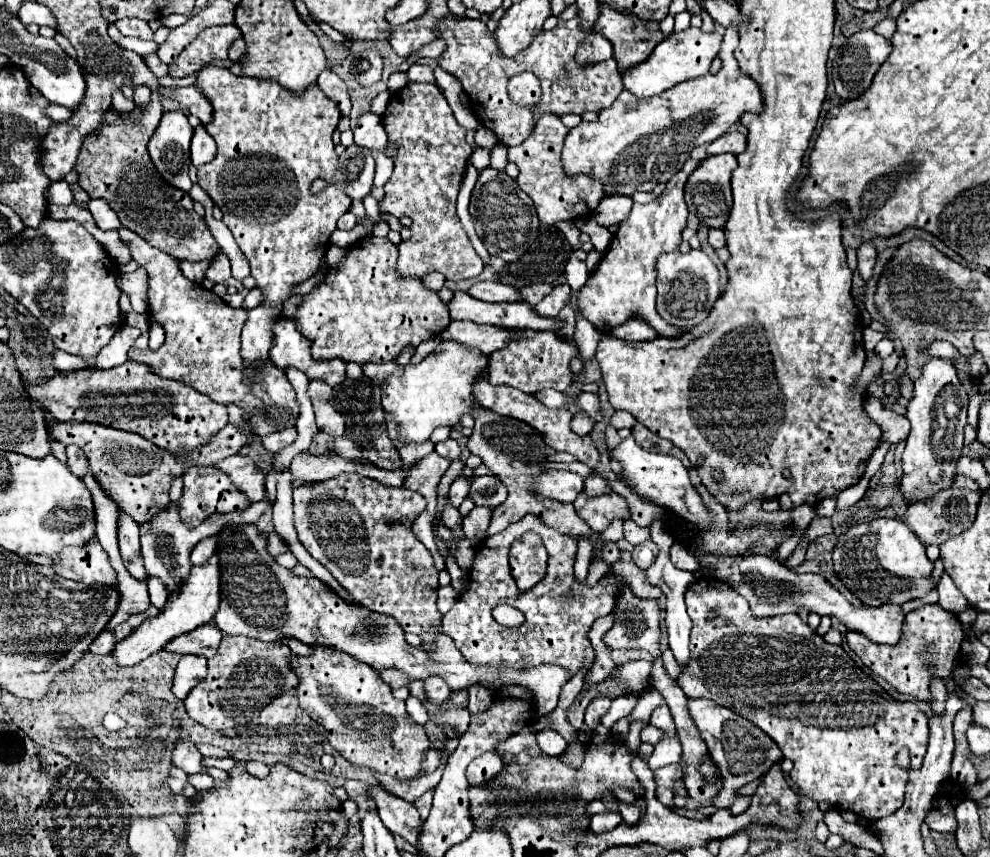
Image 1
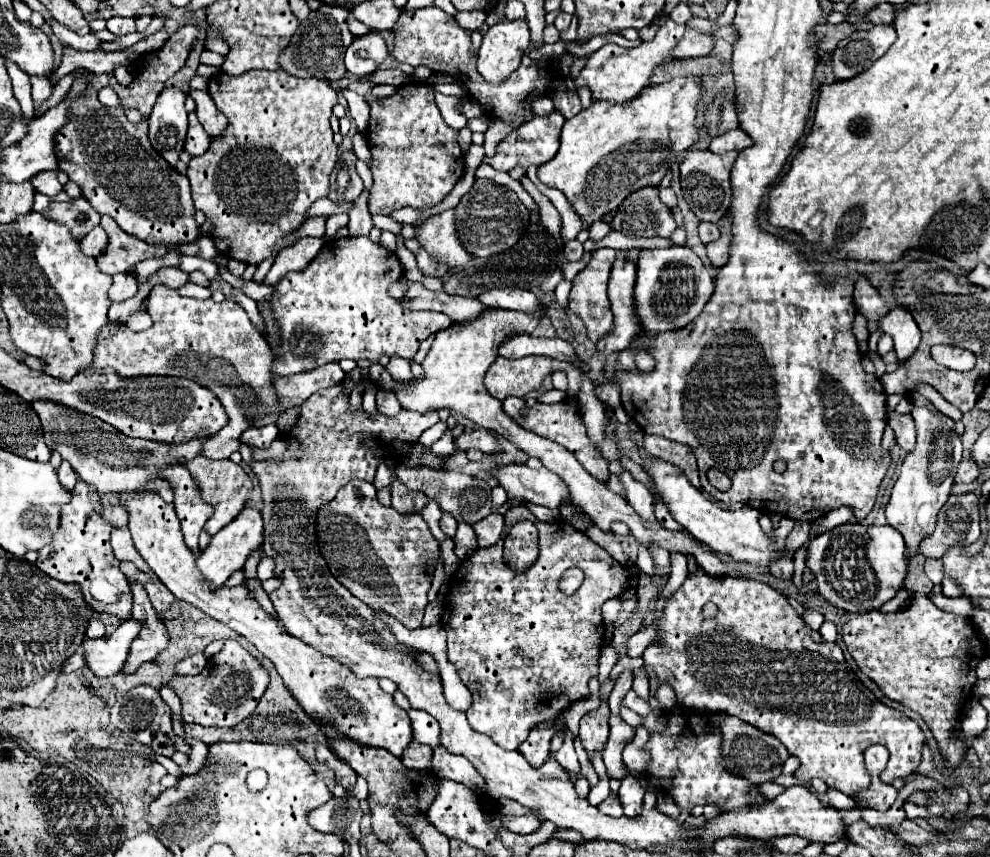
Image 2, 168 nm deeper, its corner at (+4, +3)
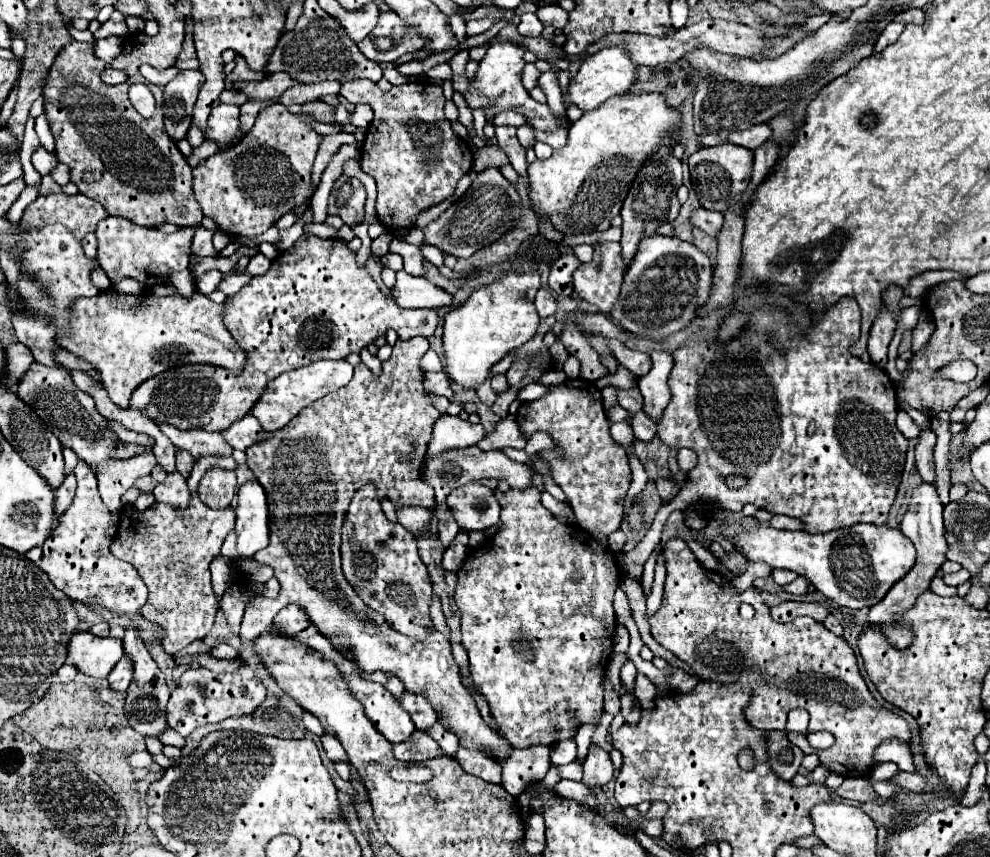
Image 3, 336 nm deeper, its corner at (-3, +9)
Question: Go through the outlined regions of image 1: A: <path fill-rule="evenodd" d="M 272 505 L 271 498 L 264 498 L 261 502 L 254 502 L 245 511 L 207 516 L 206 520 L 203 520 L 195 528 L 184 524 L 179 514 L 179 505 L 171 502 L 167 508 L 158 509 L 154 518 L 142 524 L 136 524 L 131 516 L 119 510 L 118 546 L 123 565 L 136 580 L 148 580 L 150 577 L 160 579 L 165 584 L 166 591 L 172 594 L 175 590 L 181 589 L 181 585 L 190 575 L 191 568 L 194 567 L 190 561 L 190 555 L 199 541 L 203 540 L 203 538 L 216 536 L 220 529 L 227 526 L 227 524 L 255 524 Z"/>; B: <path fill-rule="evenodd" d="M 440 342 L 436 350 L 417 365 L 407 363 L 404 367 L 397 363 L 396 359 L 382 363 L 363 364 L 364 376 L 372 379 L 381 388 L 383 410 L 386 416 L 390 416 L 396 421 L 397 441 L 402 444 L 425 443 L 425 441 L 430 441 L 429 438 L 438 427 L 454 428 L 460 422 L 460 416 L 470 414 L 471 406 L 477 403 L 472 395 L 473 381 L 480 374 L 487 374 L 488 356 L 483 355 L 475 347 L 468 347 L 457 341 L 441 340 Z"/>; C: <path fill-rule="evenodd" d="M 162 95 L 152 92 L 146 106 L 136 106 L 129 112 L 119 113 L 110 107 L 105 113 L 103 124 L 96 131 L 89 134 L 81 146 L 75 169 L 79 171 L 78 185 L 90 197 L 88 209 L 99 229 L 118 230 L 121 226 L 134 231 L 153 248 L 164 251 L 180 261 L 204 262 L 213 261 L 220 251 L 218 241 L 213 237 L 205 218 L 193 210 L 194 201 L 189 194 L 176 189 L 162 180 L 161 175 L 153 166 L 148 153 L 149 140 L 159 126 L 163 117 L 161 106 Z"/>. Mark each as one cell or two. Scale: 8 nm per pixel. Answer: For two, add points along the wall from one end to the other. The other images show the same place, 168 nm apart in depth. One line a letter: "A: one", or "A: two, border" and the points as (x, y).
A: two, border (138, 524), (139, 546), (147, 578)
B: one
C: two, border (90, 199), (99, 197), (104, 199), (121, 225)

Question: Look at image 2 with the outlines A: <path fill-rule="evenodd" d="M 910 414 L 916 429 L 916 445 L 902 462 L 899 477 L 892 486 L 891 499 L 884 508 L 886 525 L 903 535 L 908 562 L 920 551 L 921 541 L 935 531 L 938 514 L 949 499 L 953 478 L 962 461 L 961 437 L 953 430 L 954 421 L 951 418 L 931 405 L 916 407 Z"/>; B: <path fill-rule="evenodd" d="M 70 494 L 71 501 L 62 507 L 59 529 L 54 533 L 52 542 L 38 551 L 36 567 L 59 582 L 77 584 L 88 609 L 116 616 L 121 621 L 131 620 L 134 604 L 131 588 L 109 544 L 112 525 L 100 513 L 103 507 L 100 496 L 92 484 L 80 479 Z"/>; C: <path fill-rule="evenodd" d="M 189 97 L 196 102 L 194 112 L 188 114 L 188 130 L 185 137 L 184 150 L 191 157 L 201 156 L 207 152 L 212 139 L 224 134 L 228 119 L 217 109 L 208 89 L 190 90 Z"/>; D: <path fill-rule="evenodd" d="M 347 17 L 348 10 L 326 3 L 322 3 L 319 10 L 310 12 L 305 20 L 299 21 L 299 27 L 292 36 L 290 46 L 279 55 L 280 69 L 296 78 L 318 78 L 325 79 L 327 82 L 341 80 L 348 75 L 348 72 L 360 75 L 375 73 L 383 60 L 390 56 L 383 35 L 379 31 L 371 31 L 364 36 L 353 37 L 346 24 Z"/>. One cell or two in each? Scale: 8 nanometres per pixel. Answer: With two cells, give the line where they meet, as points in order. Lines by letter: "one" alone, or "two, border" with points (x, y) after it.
A: one
B: one
C: two, border (194, 110), (196, 118), (212, 138)
D: two, border (354, 37), (343, 54), (343, 63), (348, 71)

